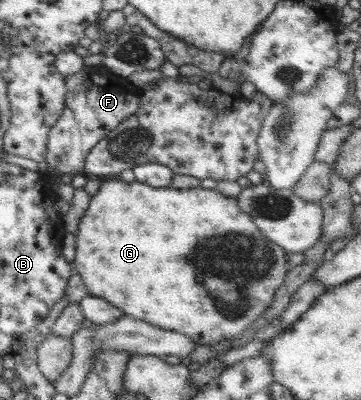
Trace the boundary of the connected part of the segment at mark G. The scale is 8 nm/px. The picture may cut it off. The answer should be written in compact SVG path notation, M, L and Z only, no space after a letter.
M116 178L104 182L98 189L97 194L91 197L89 207L78 224L73 243L75 244L75 248L73 248L75 260L72 263L72 273L80 274L82 281L87 286L89 295L110 302L123 315L182 334L190 338L194 345L213 346L219 342L226 344L242 337L243 333L257 323L256 320L274 302L276 290L284 283L286 274L290 269L286 251L276 242L268 239L256 227L248 213L240 211L236 197L228 197L215 189L206 189L201 186L189 189L175 189L172 186L152 188L152 186L138 181L128 183Z

